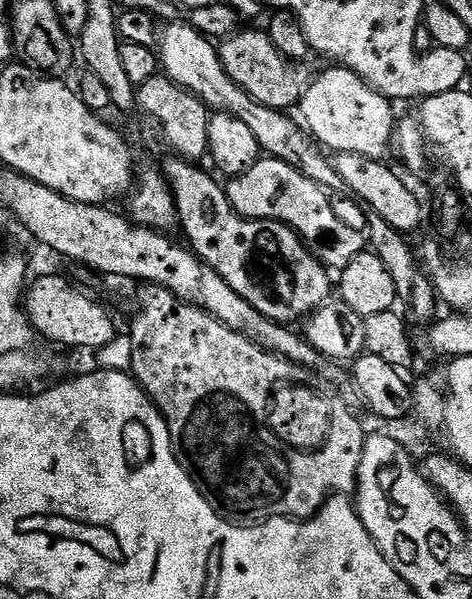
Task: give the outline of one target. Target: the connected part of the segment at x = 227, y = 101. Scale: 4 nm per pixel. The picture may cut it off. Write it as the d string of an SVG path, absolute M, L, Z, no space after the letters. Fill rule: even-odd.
M170 22L165 27L163 32L161 29L156 51L161 71L169 80L176 82L194 96L199 96L211 113L226 112L229 116L242 120L244 126L252 130L259 149L267 157L293 164L309 180L327 190L343 187L340 174L336 174L333 163L321 156L323 153L316 147L310 133L295 117L294 121L285 111L257 104L243 88L232 82L232 78L228 78L218 57L215 41L211 37L197 32L189 22Z

